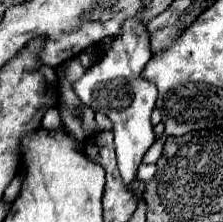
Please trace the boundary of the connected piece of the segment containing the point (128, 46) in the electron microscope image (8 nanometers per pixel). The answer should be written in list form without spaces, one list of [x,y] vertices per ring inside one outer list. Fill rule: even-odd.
[[[129,17],[121,23],[121,33],[113,39],[113,45],[109,47],[109,51],[105,51],[103,59],[95,63],[91,69],[87,69],[83,77],[73,83],[73,91],[87,107],[105,113],[113,121],[115,153],[119,161],[121,179],[125,181],[127,189],[133,193],[133,199],[137,203],[141,201],[141,193],[133,189],[133,181],[137,179],[137,167],[141,165],[143,155],[155,141],[151,111],[155,107],[157,87],[141,79],[141,71],[145,69],[149,59],[151,59],[151,47],[149,47],[147,23],[141,21],[141,17]]]

